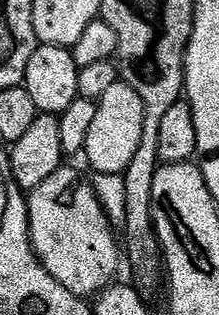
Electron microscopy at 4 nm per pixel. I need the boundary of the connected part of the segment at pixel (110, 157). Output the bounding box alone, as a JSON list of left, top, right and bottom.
[83,79,144,173]

